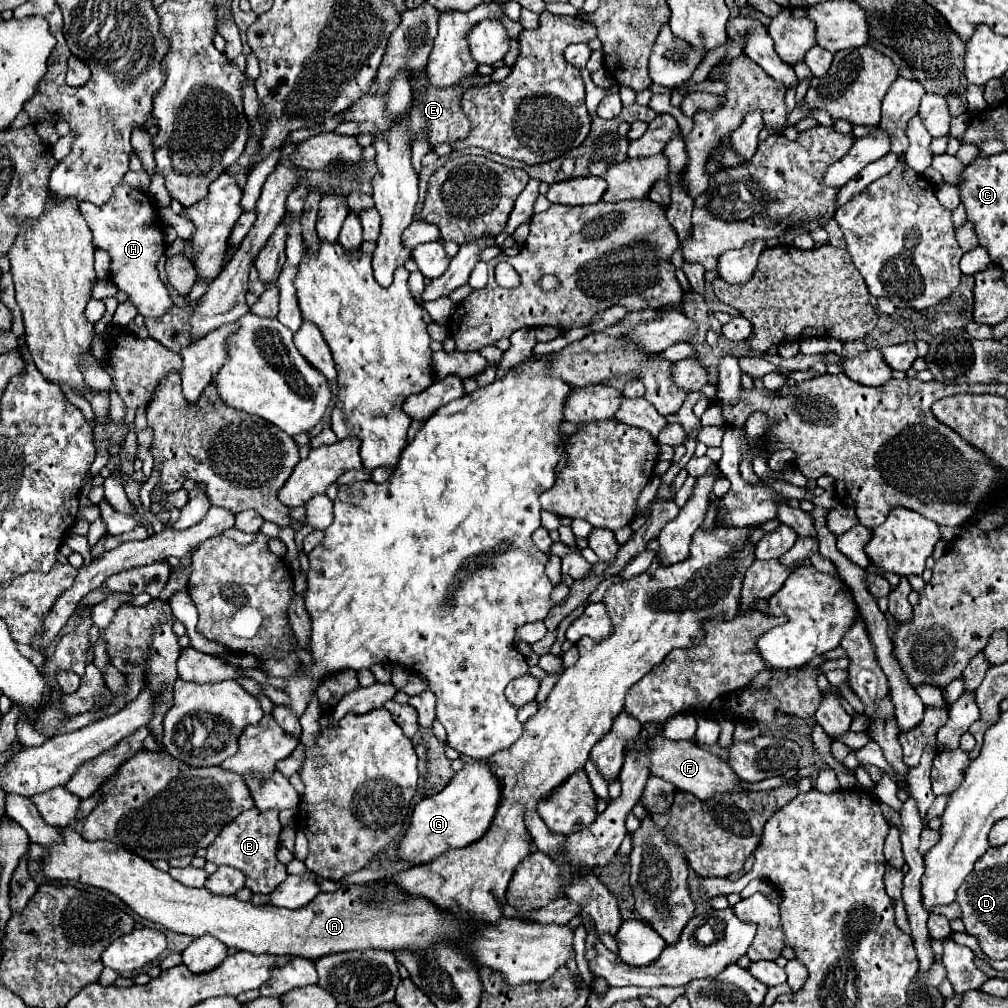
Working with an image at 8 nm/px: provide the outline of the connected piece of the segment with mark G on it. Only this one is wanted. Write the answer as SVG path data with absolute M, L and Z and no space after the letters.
M480 759L466 763L452 781L436 795L424 797L412 811L404 837L396 843L398 861L410 865L426 865L450 849L460 849L478 841L490 827L500 801L500 781L488 771Z

